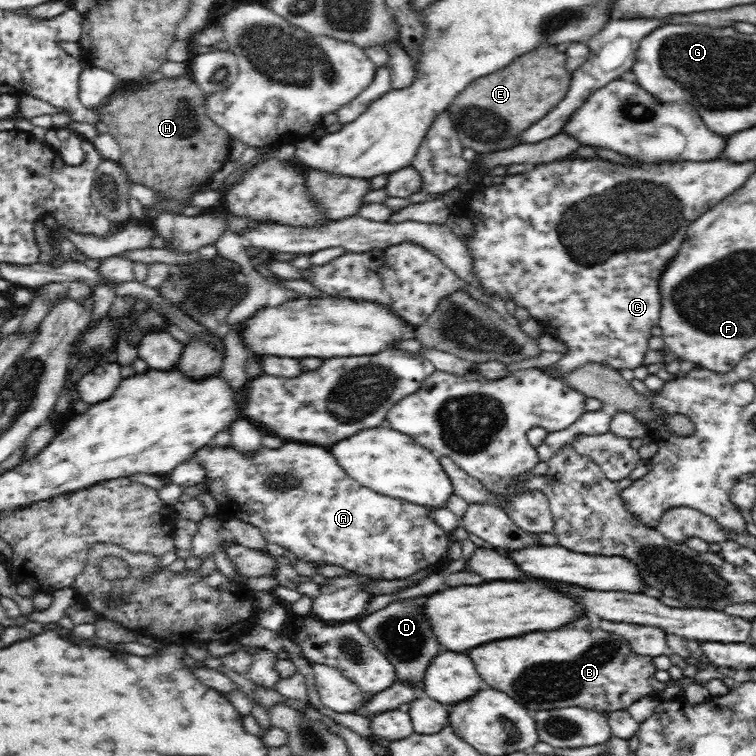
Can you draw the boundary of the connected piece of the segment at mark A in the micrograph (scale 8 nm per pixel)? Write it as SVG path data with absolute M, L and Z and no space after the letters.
M284 442L280 448L258 448L250 453L250 451L237 450L231 444L229 446L202 446L198 451L193 452L193 458L190 458L198 463L202 468L205 468L205 483L202 484L205 492L216 501L219 511L214 517L224 521L227 520L241 520L246 524L251 524L254 528L260 531L266 542L276 544L276 546L284 548L290 554L294 554L297 560L302 562L310 562L315 564L317 568L320 566L338 566L340 568L348 569L355 574L365 576L369 580L402 580L410 578L414 574L418 574L420 570L424 570L430 564L440 563L448 550L450 549L451 538L430 514L437 510L434 505L410 504L406 500L398 500L398 498L390 498L390 496L382 496L374 490L364 488L362 484L358 484L356 480L352 480L350 476L346 476L343 468L338 466L338 462L334 460L334 456L326 450L326 448L318 448L314 444L298 444L298 442Z

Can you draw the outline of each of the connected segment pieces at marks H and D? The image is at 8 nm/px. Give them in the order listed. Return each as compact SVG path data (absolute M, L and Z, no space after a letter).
M186 76L180 78L164 78L160 81L150 79L148 82L137 82L128 85L128 94L112 100L104 108L100 108L100 117L109 127L109 134L122 148L120 166L127 172L131 183L144 185L164 195L165 202L156 208L146 209L146 215L156 218L160 212L184 214L184 202L190 198L187 187L206 180L213 172L223 166L229 156L227 140L229 134L210 120L205 113L206 94L199 86Z
M428 595L394 599L384 608L357 619L357 625L369 636L373 647L394 667L395 682L409 682L410 686L418 686L418 683L423 682L430 658L442 652L442 643L438 642L428 622L426 602Z

